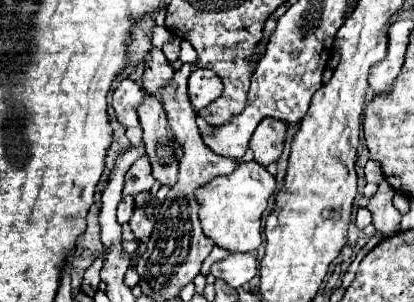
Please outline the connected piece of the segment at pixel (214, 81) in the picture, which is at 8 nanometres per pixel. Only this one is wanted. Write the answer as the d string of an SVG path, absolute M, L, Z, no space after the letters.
M197 68L189 76L189 100L195 110L201 110L221 96L223 84L215 72Z

